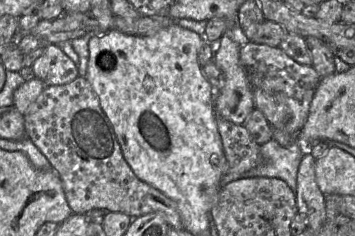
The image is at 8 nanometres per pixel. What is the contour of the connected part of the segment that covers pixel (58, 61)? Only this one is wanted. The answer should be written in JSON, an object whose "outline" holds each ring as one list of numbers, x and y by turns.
{"outline":[[43,44,44,53,31,66,35,78,45,86,70,83,79,76,78,67,59,45]]}

